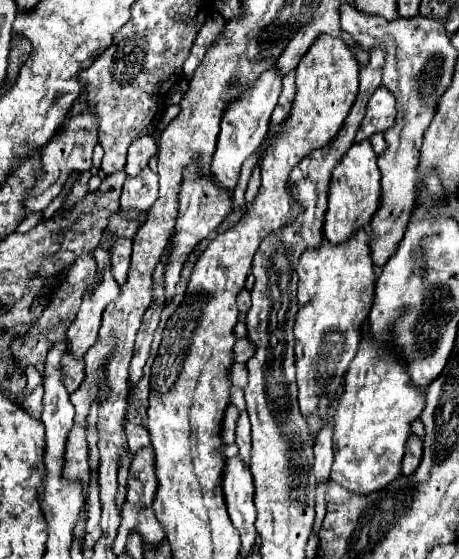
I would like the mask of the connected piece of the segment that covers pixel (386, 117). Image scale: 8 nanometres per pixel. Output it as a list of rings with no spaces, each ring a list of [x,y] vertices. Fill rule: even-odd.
[[[379,86],[369,98],[367,114],[361,122],[361,134],[369,138],[375,132],[385,132],[385,128],[393,126],[393,120],[395,120],[395,96],[385,86]]]

